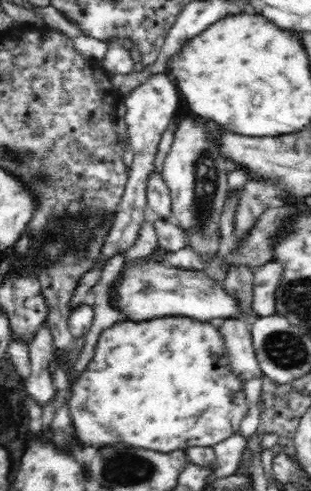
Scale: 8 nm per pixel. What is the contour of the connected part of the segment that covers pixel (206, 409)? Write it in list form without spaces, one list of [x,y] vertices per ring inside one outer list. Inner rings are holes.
[[[161,315],[159,317],[148,317],[148,319],[135,320],[135,317],[128,317],[117,321],[111,327],[103,330],[98,338],[94,349],[94,355],[84,372],[79,378],[71,380],[71,387],[68,391],[68,404],[70,418],[73,419],[73,436],[85,445],[97,445],[101,447],[113,441],[124,441],[129,445],[148,447],[161,453],[183,449],[183,447],[213,446],[231,435],[239,433],[240,423],[250,414],[250,403],[248,395],[244,390],[244,381],[232,368],[232,359],[225,341],[225,335],[221,332],[218,322],[209,319],[198,319],[188,315]]]

